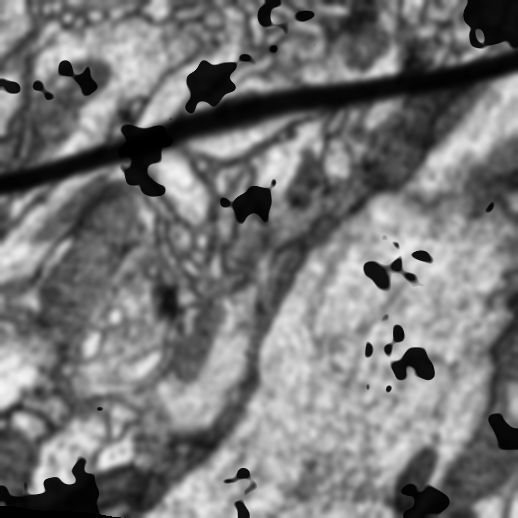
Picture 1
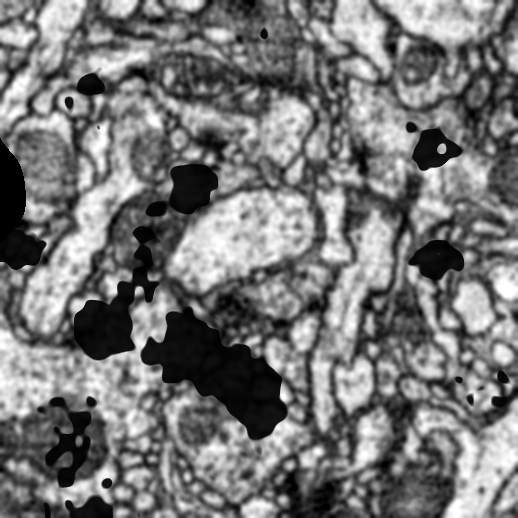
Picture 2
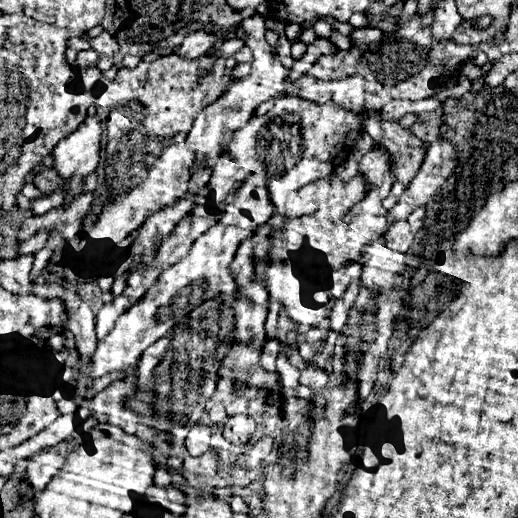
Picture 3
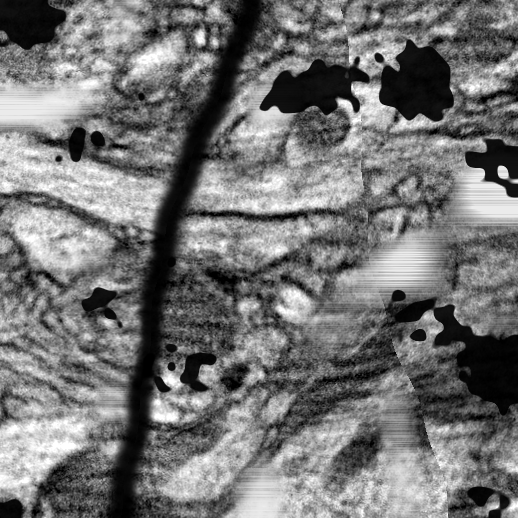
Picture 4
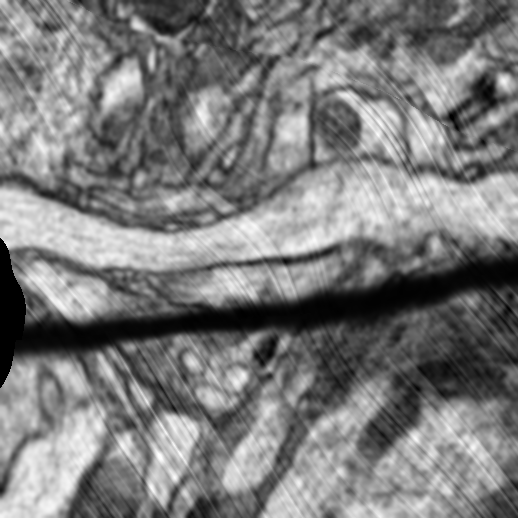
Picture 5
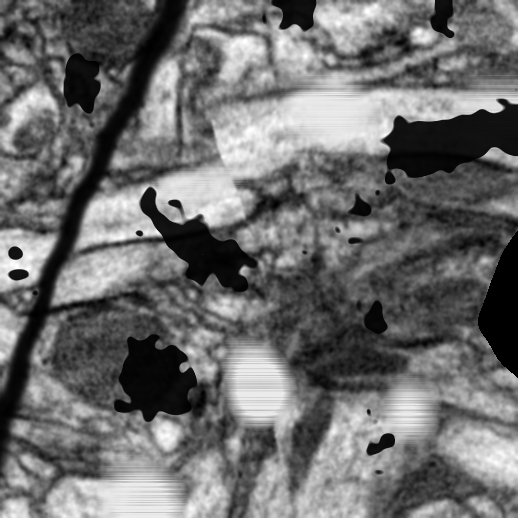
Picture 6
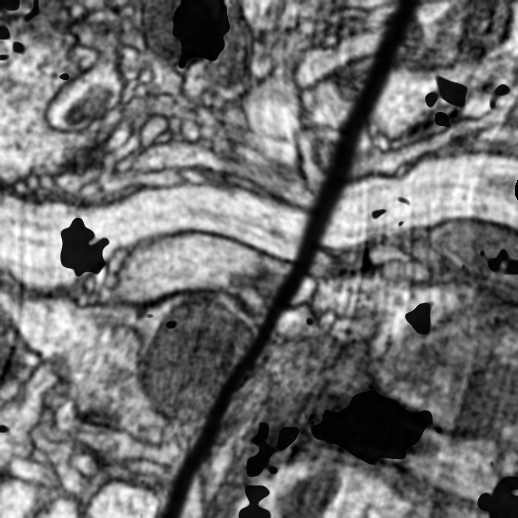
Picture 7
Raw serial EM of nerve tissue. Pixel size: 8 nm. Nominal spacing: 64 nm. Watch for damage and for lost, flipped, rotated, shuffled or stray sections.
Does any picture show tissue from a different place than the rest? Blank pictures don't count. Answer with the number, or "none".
2

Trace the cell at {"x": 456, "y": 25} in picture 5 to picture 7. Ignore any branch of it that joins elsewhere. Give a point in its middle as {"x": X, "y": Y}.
{"x": 412, "y": 65}

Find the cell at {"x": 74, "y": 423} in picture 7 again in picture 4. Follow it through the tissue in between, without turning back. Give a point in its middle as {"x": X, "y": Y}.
{"x": 79, "y": 329}

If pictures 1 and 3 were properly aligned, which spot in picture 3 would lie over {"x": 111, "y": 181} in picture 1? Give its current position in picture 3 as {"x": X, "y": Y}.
{"x": 212, "y": 283}

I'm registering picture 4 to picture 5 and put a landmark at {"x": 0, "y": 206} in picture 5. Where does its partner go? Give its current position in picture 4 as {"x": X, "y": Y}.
{"x": 9, "y": 149}

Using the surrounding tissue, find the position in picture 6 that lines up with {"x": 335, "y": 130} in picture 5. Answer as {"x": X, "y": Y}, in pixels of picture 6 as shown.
{"x": 202, "y": 125}

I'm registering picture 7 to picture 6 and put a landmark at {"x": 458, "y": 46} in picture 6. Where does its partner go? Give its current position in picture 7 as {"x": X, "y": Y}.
{"x": 506, "y": 116}

